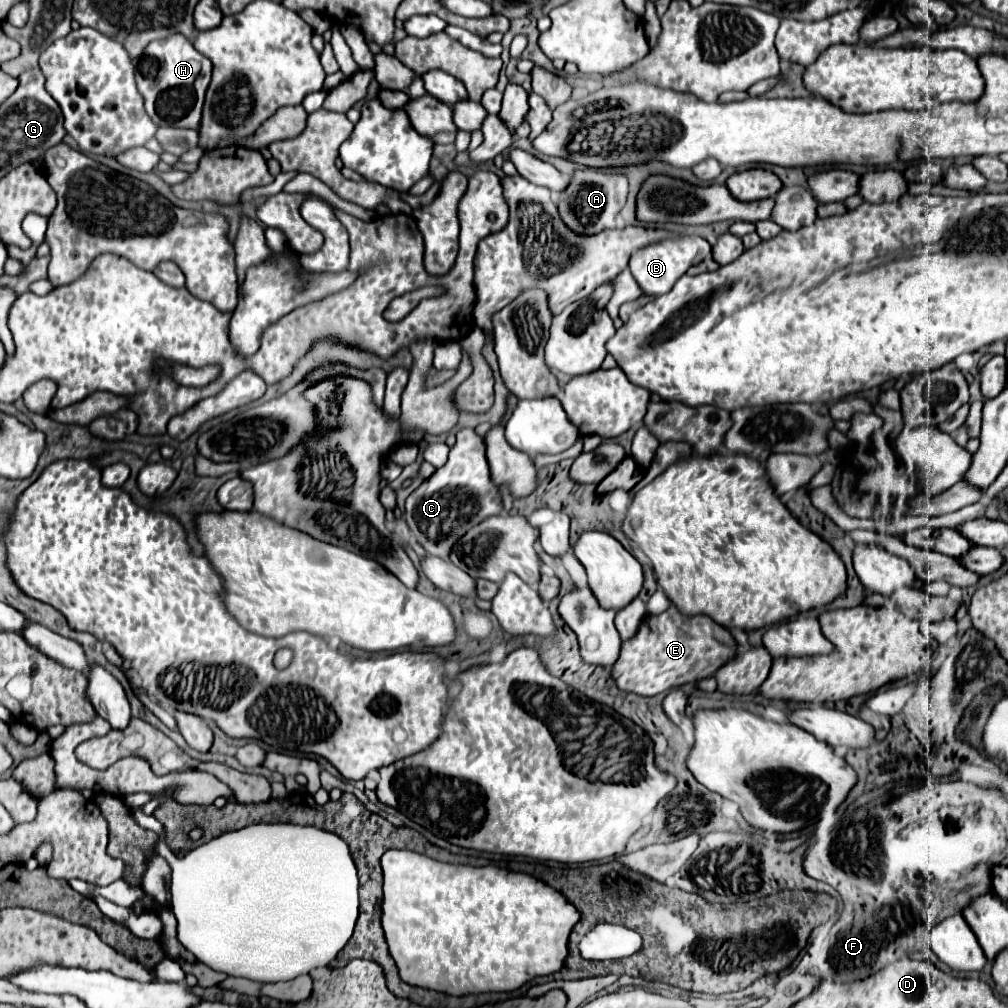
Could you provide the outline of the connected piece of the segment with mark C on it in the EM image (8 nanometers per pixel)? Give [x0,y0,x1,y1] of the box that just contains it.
[406,427,502,559]

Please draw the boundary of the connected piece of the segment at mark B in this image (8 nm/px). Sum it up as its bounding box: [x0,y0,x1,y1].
[630,235,710,295]

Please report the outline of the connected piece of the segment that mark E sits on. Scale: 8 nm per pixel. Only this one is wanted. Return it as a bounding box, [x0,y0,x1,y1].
[612,605,738,697]

